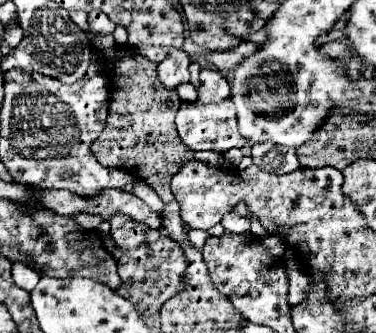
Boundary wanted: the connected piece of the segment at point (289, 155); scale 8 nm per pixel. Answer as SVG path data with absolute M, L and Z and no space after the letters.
M267 141L267 143L253 145L251 151L253 151L253 155L251 155L253 163L267 173L283 175L283 173L297 171L301 167L293 147L283 147L283 145L275 145L275 143Z

